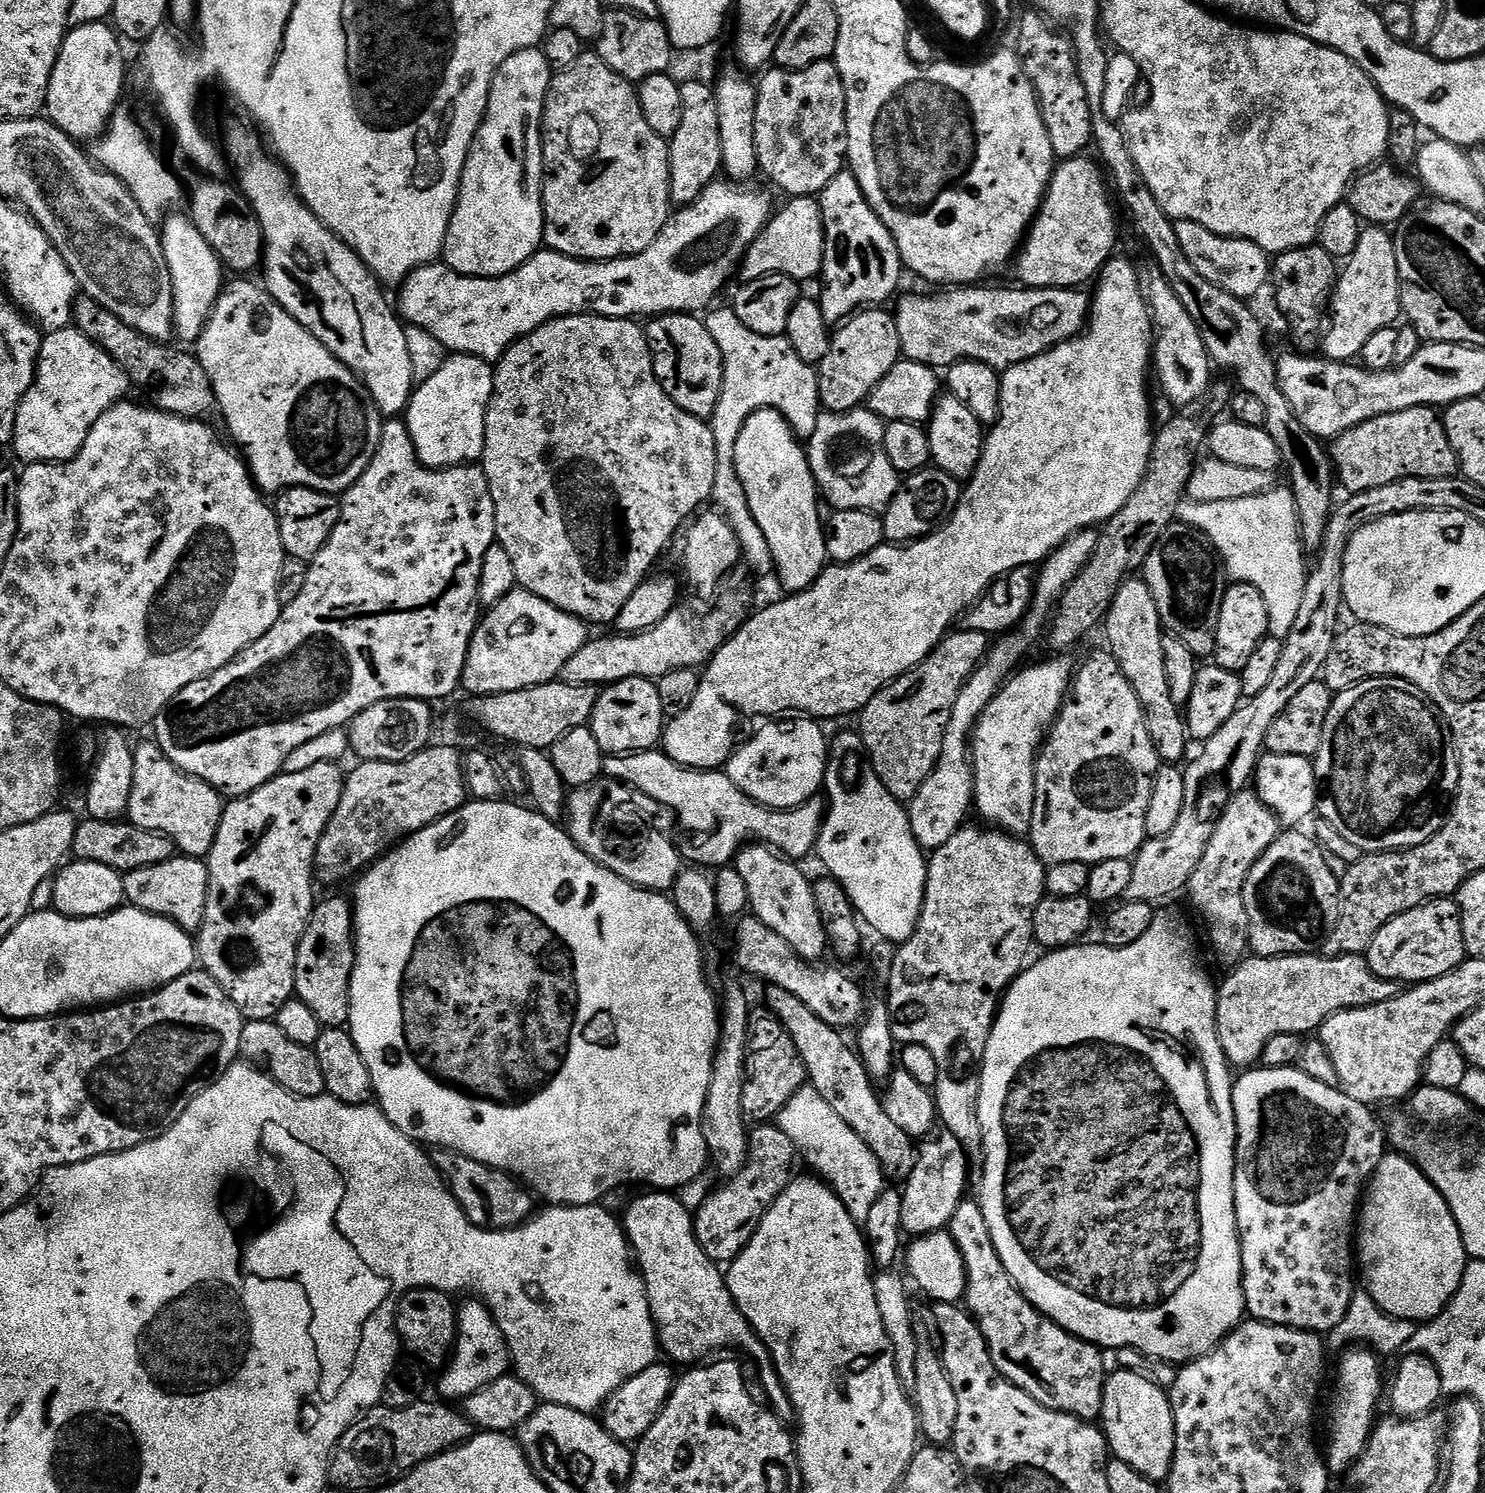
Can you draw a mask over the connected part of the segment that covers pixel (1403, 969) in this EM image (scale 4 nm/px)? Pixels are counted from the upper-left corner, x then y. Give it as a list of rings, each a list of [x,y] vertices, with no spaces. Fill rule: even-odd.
[[[1452,898],[1430,900],[1386,922],[1374,942],[1370,942],[1366,959],[1378,978],[1395,980],[1404,986],[1423,984],[1426,980],[1442,978],[1442,974],[1450,974],[1450,970],[1466,959],[1457,901]]]

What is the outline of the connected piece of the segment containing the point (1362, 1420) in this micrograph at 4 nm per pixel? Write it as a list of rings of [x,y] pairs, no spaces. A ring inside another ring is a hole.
[[[1364,1346],[1345,1351],[1340,1357],[1340,1373],[1336,1376],[1336,1397],[1332,1400],[1332,1441],[1326,1444],[1326,1463],[1329,1473],[1347,1473],[1355,1460],[1364,1452],[1368,1438],[1377,1423],[1376,1407],[1380,1404],[1380,1391],[1384,1380],[1380,1377],[1377,1353]]]

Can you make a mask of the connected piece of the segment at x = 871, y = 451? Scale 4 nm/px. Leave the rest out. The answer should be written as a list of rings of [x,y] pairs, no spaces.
[[[864,406],[848,412],[821,411],[806,447],[817,489],[827,503],[829,500],[833,504],[833,509],[880,514],[899,490],[902,476],[886,458],[884,426],[885,421]]]

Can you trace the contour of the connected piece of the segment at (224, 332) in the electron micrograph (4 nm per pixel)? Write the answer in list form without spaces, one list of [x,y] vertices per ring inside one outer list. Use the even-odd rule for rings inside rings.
[[[248,278],[233,280],[236,280],[233,284],[232,281],[225,283],[223,292],[212,307],[212,313],[199,340],[195,341],[194,354],[202,362],[202,370],[206,370],[206,374],[210,374],[210,382],[214,386],[219,415],[221,417],[224,415],[224,420],[228,423],[233,438],[240,443],[241,449],[239,448],[239,451],[247,463],[248,471],[251,472],[253,480],[256,481],[257,488],[264,494],[269,494],[268,492],[279,494],[285,488],[313,488],[319,492],[333,494],[347,492],[350,486],[354,486],[354,482],[358,482],[358,478],[362,478],[362,474],[366,474],[366,466],[370,466],[370,462],[380,445],[385,417],[378,410],[374,398],[368,393],[368,387],[360,381],[359,376],[350,371],[333,352],[326,350],[326,346],[322,346],[322,342],[318,342],[318,338],[314,338],[314,334],[310,334],[307,328],[303,328],[268,291],[259,283],[257,283],[258,285],[251,284],[248,281],[251,279]]]

